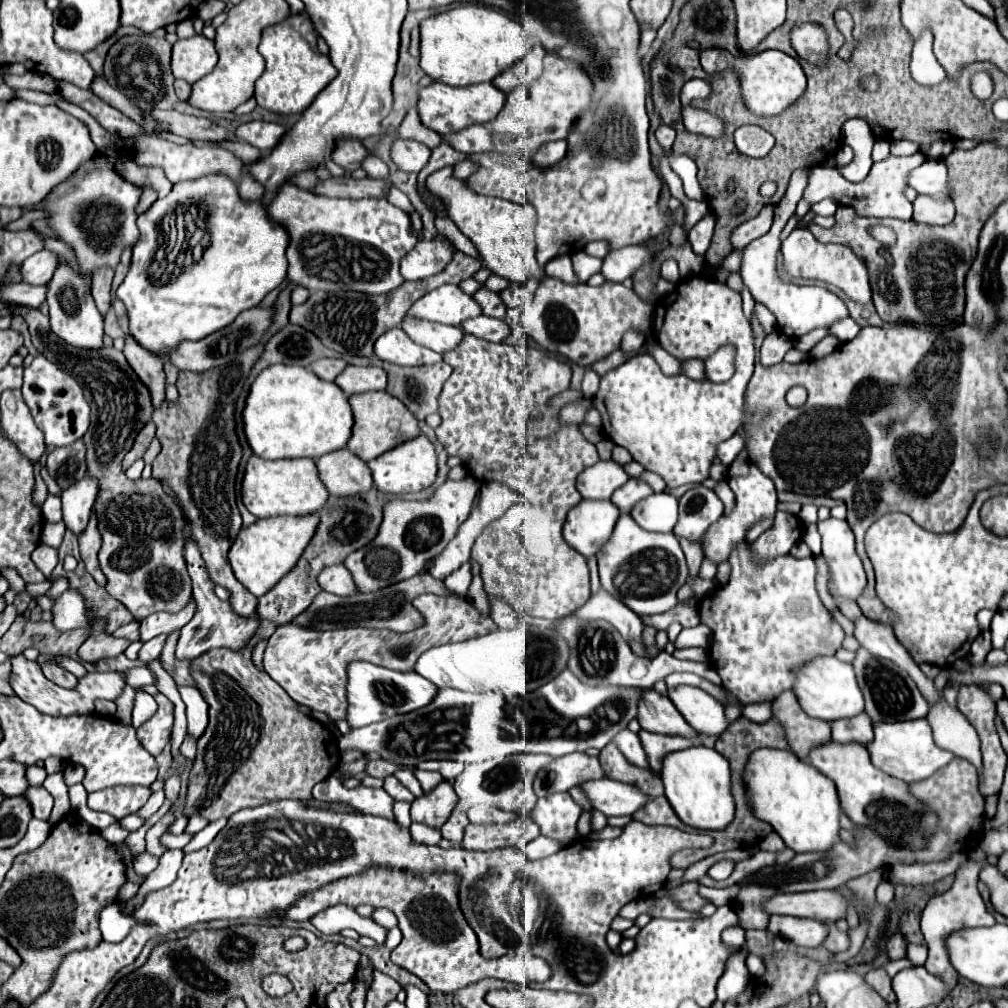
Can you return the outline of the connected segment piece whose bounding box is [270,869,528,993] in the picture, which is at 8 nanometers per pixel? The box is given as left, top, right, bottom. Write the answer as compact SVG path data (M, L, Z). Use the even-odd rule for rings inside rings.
M368 869L368 873L360 873L360 877L332 881L332 885L300 895L300 899L296 899L288 907L288 911L276 909L270 919L276 917L308 921L322 909L338 903L344 903L348 907L386 907L398 917L398 927L402 931L402 941L392 951L392 961L406 971L418 975L430 987L430 991L452 993L484 977L496 977L518 985L528 985L526 957L522 953L506 953L500 963L496 959L484 959L478 953L476 933L468 925L460 909L456 893L458 883L460 877L456 877L456 873L408 873L406 869Z

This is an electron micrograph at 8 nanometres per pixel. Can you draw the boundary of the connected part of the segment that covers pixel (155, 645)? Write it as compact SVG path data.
M158 635L158 637L150 639L150 641L146 641L146 643L142 645L140 653L138 653L138 659L140 659L142 663L148 663L148 661L156 659L156 657L160 655L160 651L162 651L164 641L166 641L166 635Z

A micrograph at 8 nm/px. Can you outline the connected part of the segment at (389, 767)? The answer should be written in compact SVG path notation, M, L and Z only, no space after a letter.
M378 759L378 761L370 761L370 763L368 763L366 773L372 775L372 777L384 779L384 777L388 777L388 775L394 775L398 769L402 769L402 767L396 767L396 765L392 765L392 763L384 761L384 759Z

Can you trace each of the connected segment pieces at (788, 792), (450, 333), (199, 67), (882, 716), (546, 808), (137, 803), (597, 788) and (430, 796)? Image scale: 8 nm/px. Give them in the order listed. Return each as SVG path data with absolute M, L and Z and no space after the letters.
M762 748L754 751L746 765L744 783L756 817L770 823L786 847L796 853L826 853L840 841L840 799L834 783L816 771L810 763L800 761L792 751Z
M404 317L400 327L406 331L406 335L414 343L428 347L436 353L454 349L462 339L462 329L454 325L440 325L432 321L412 321L410 317Z
M204 35L190 39L178 39L172 47L172 73L176 79L184 79L190 85L208 75L218 63L214 41Z
M858 649L854 659L854 671L858 685L864 693L866 701L866 715L872 719L872 723L894 723L894 721L906 721L906 719L920 719L926 717L930 711L930 705L916 689L916 683L904 673L896 663L880 657L872 657L866 649Z
M552 793L552 797L542 797L532 809L532 819L538 823L542 835L558 839L568 845L578 837L576 821L582 809L574 803L570 793Z
M110 787L88 795L88 807L92 811L104 811L122 819L138 811L150 797L148 787Z
M608 777L582 783L584 793L588 795L592 809L602 811L606 817L610 815L634 815L640 811L650 797L636 789L634 785L620 783Z
M440 781L432 791L422 793L412 801L412 821L420 821L432 827L442 827L450 817L458 797L448 781Z

